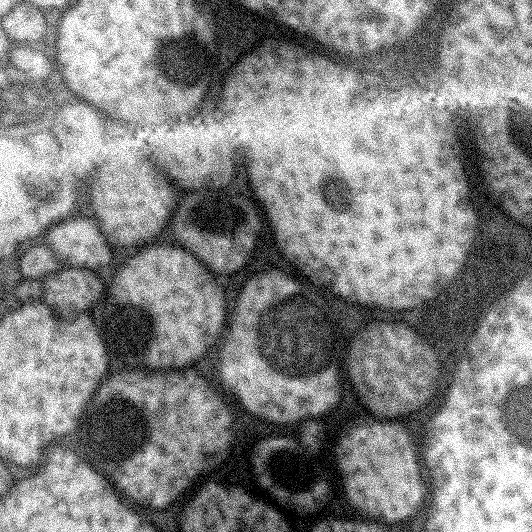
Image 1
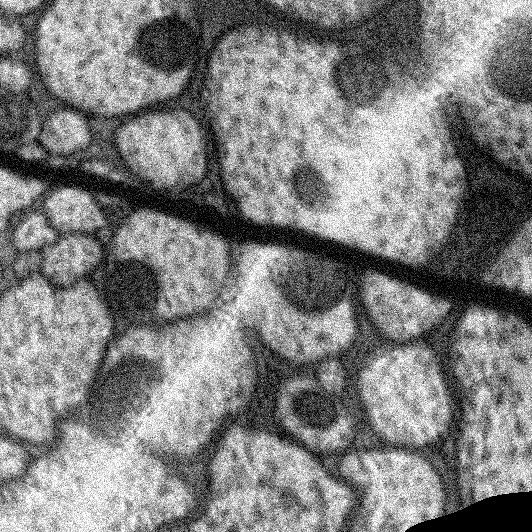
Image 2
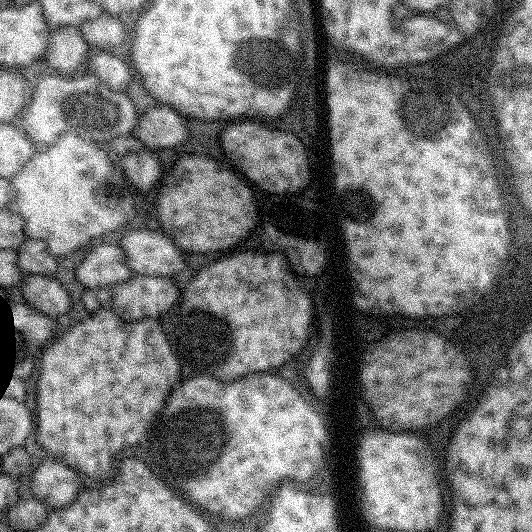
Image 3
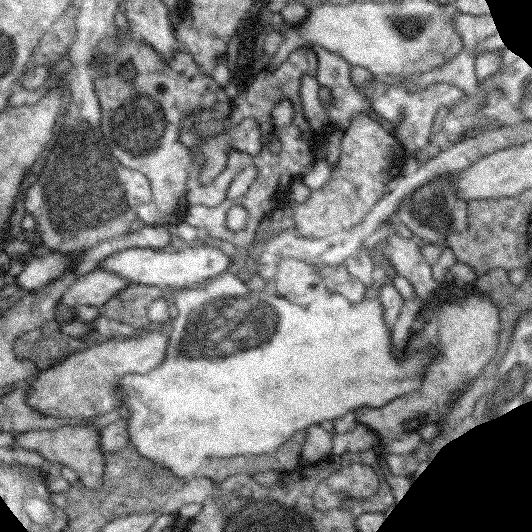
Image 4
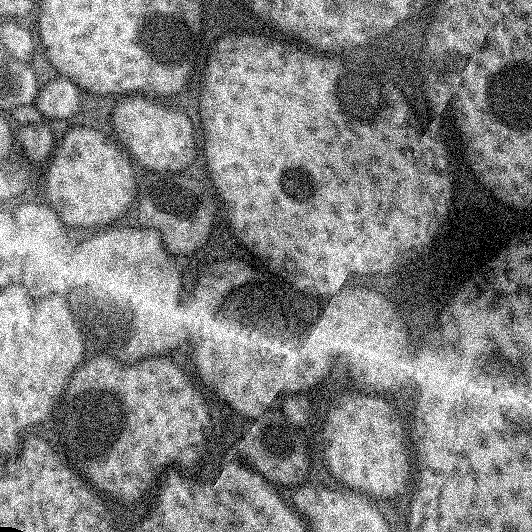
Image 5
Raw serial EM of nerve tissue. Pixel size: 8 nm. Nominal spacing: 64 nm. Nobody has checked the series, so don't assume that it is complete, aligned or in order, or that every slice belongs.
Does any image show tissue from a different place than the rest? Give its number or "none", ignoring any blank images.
4

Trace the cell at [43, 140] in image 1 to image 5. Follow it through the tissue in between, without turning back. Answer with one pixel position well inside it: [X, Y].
[26, 116]

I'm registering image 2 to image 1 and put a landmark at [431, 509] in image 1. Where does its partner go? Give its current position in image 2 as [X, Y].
[461, 423]

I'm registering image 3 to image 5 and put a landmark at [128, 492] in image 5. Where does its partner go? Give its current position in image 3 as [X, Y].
[234, 511]

